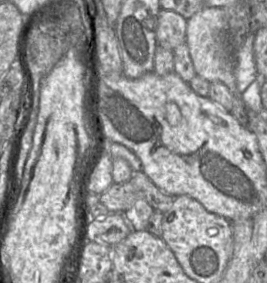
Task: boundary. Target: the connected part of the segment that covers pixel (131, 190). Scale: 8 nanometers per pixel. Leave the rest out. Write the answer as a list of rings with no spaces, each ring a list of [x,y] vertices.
[[[134,172],[130,180],[124,183],[113,183],[100,195],[110,213],[122,213],[133,203],[144,198],[154,210],[165,212],[173,203],[175,197],[162,192],[152,180],[143,172]]]

